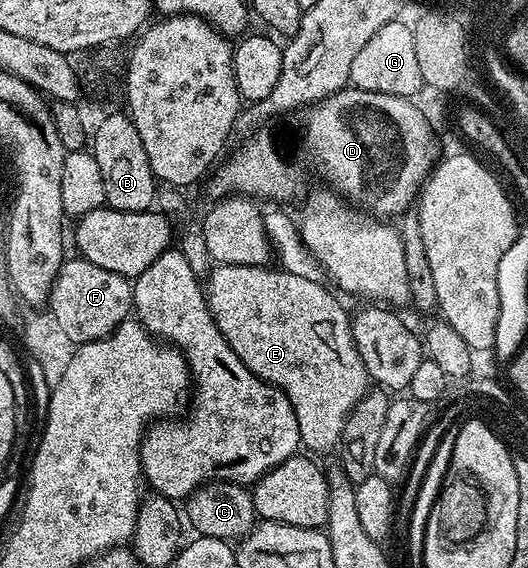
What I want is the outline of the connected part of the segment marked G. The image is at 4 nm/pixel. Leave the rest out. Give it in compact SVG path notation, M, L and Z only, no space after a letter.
M396 19L385 23L377 35L373 35L361 51L357 51L357 56L353 58L353 67L349 67L351 76L350 84L361 91L377 91L381 95L397 95L398 97L418 98L418 93L425 89L421 66L417 63L417 51L413 48L412 26L403 22L403 19Z

